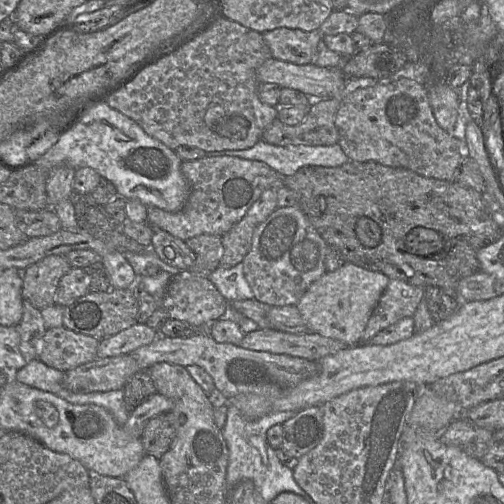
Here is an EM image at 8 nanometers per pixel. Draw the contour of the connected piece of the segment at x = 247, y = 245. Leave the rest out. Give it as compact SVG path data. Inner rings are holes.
M245 216L222 236L221 267L232 268L243 261L251 248L257 225L254 219Z

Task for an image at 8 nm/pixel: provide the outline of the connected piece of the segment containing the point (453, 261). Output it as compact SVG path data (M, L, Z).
M349 160L347 163L336 167L302 167L292 176L282 179L282 184L295 192L297 206L328 246L331 249L337 250L343 256L345 263L352 263L366 270L383 273L390 280L400 279L409 284L424 288L438 287L451 296L457 296L456 287L462 278L469 277L480 271L480 264L477 259L478 251L492 244L503 235L494 221L493 211L482 193L462 186L454 180L445 181L427 178L405 168L388 167L373 161L358 162Z

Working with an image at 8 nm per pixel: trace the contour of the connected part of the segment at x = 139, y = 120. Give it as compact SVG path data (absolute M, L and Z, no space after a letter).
M223 16L219 18L209 30L202 33L194 40L186 43L178 50L143 69L133 81L110 94L104 102L106 102L111 108L118 110L122 114L134 120L148 135L159 140L174 151L181 146L195 147L206 152L245 150L253 147L257 142L262 140L264 131L277 117L278 108L261 102L258 97L259 82L256 78L256 70L261 64L270 58L272 58L272 54L263 38L262 33L247 28L240 23Z

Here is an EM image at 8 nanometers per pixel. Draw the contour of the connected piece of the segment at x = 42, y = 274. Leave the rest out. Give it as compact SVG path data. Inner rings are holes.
M49 255L25 268L22 273L22 298L37 309L55 304L60 279L72 269L64 255Z

